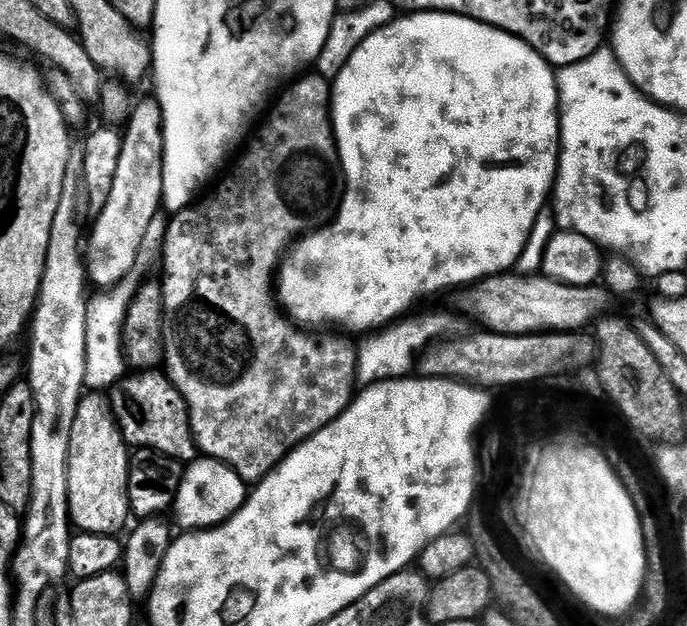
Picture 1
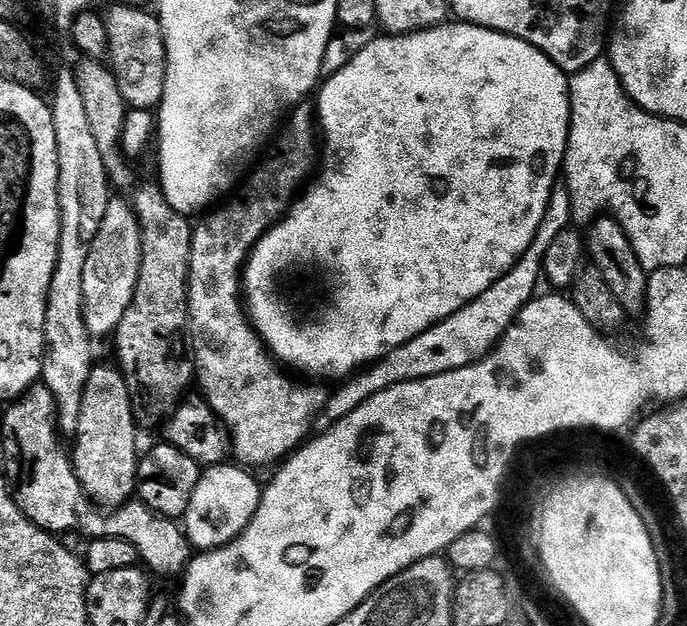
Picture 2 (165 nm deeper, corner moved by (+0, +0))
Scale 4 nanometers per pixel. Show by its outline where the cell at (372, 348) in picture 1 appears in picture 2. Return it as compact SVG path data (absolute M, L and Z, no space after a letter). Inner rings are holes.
M558 182L552 188L550 202L546 206L546 214L542 218L542 226L538 226L538 234L534 242L525 250L524 255L516 261L510 271L498 282L494 282L478 298L474 298L462 310L455 312L430 330L418 334L410 342L393 348L381 360L365 369L362 373L351 377L336 392L332 392L320 414L316 418L319 429L331 428L346 414L352 413L362 402L374 394L388 389L392 385L404 384L406 381L424 380L438 374L462 369L478 360L483 360L500 342L500 337L507 332L523 308L537 295L536 283L541 283L544 255L550 250L550 242L558 238L569 227L572 220L572 207L567 183Z

